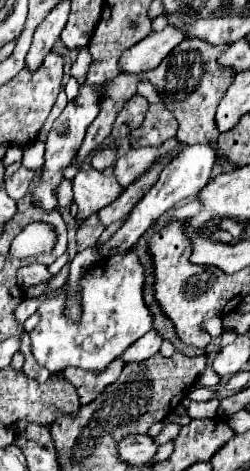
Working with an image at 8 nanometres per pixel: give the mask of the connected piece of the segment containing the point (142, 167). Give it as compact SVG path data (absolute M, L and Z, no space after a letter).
M177 138L167 140L163 146L159 148L131 148L127 154L123 154L115 164L113 164L113 176L117 178L117 184L127 188L129 182L133 182L137 176L141 176L145 170L149 170L149 166L167 152L173 152L181 148L181 142L177 142Z

